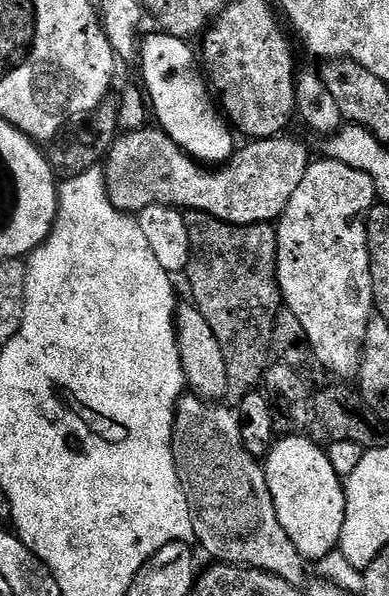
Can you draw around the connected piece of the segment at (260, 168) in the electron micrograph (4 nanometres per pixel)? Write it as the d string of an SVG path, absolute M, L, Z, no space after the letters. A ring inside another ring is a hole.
M146 125L140 131L126 131L118 134L116 141L113 142L113 148L110 149L108 155L103 160L103 170L105 172L105 189L109 192L109 200L117 206L117 210L126 213L140 213L143 209L147 209L151 205L163 205L164 207L176 207L182 212L202 211L211 217L215 217L219 221L227 221L235 225L255 225L256 223L273 223L281 218L282 213L287 209L287 201L291 201L295 189L299 189L299 181L303 181L303 177L307 173L311 162L309 151L297 139L285 139L289 137L278 137L275 139L258 139L256 141L246 142L246 147L234 150L233 156L230 157L228 163L222 163L210 169L208 166L202 165L188 155L179 145L175 145L175 141L171 139L169 134L158 129L153 125Z

